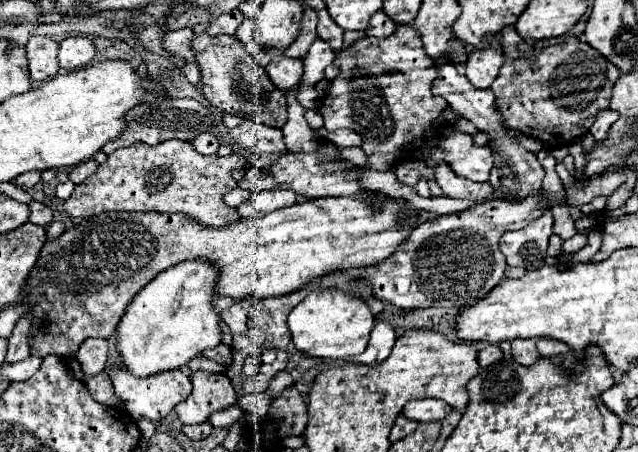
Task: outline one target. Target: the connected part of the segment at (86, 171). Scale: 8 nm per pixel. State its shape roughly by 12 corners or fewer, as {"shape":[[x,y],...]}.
{"shape":[[93,159],[79,163],[69,173],[75,185],[83,183],[97,169]]}

